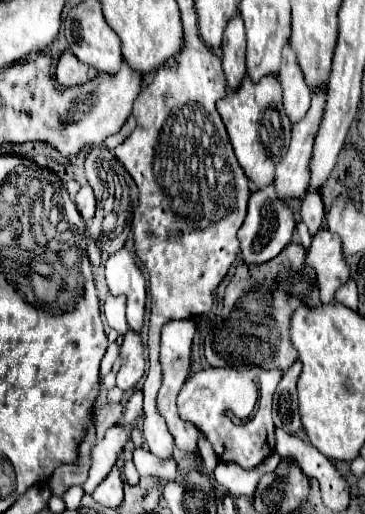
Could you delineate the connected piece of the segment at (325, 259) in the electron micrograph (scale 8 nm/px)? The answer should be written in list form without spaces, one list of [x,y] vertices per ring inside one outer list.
[[[321,229],[317,235],[313,235],[313,243],[307,251],[307,267],[315,269],[321,303],[331,303],[335,291],[349,279],[341,241],[335,233]]]

